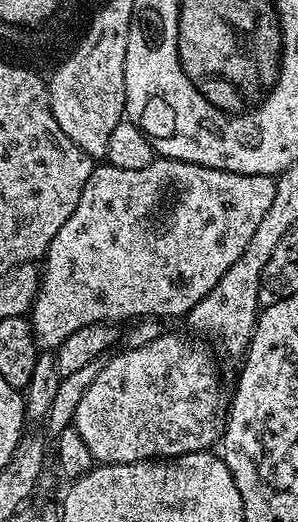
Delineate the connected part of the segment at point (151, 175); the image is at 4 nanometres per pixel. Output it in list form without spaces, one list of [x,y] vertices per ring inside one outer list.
[[[170,157],[154,159],[147,167],[139,167],[139,171],[115,167],[108,163],[101,164],[94,168],[93,174],[87,179],[87,187],[83,187],[83,195],[79,195],[79,207],[75,207],[71,219],[67,219],[67,223],[59,227],[59,235],[51,239],[51,247],[45,252],[43,258],[41,286],[31,310],[31,320],[38,346],[45,351],[56,350],[57,346],[63,343],[63,339],[67,339],[67,335],[75,335],[75,331],[88,325],[117,323],[123,317],[133,317],[131,319],[184,318],[195,307],[195,303],[199,303],[199,299],[203,299],[207,291],[211,291],[211,287],[219,283],[219,279],[223,279],[227,267],[231,267],[231,263],[235,263],[239,255],[243,255],[247,243],[251,243],[251,235],[255,235],[255,227],[259,227],[263,214],[270,209],[275,199],[277,183],[274,178],[267,175],[239,175],[226,169],[212,169],[195,163],[176,161]]]

